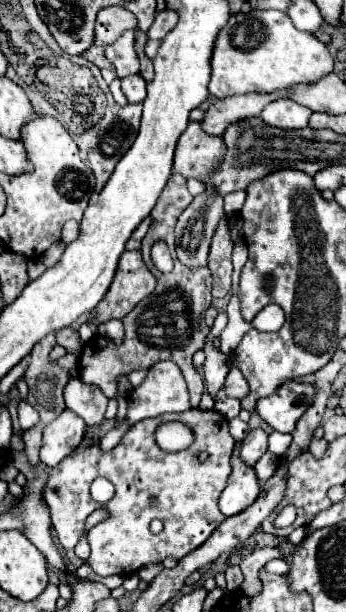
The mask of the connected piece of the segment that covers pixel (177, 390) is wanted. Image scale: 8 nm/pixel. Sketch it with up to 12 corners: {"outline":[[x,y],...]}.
{"outline":[[160,362],[128,396],[136,424],[190,408],[184,376]]}

